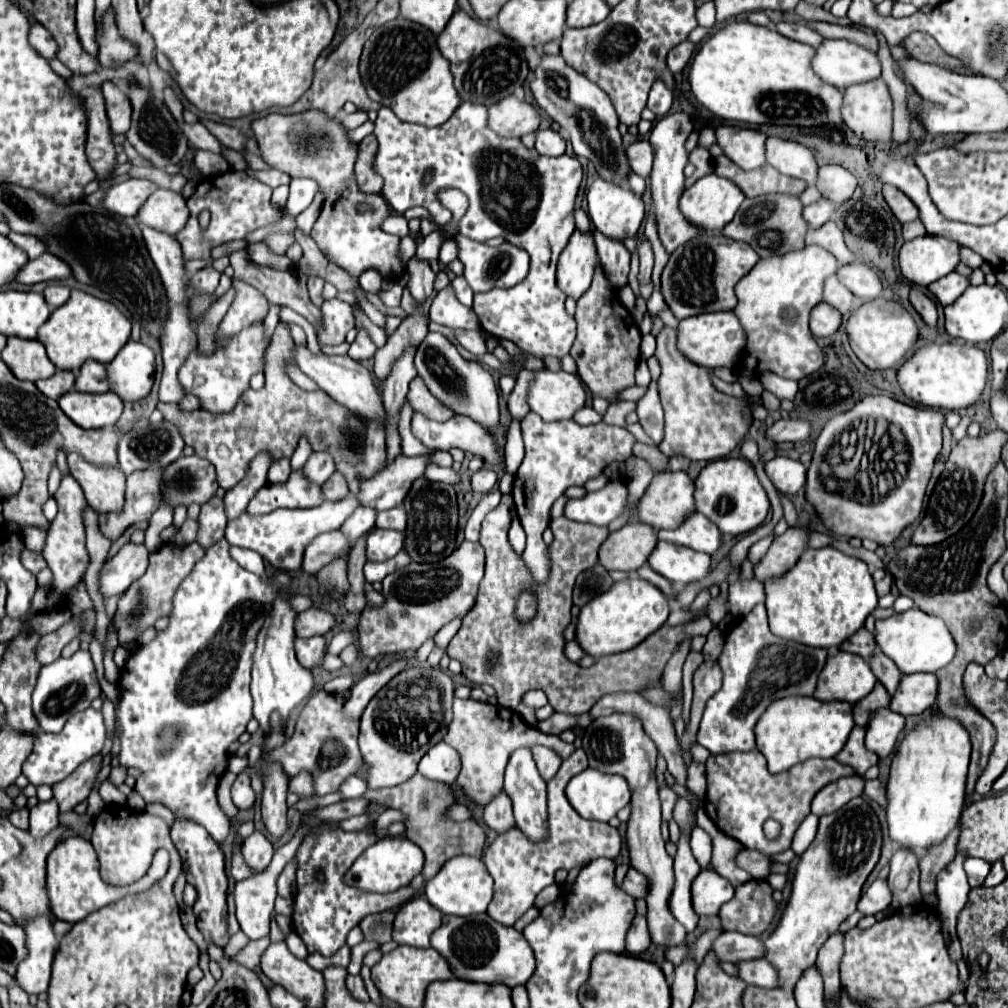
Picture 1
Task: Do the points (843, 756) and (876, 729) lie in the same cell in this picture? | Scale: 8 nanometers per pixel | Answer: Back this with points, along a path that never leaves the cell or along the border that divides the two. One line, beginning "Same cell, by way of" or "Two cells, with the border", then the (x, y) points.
Two cells, with the border (865, 726), (865, 746), (870, 751), (876, 753), (880, 761)

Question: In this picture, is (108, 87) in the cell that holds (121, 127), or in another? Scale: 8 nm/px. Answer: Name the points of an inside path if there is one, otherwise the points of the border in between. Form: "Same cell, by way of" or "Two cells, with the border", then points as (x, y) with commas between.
Same cell, by way of (124, 116)

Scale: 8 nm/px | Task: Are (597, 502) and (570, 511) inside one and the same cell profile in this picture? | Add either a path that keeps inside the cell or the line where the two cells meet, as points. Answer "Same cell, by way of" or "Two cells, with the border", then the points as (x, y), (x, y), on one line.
Same cell, by way of (584, 504)

